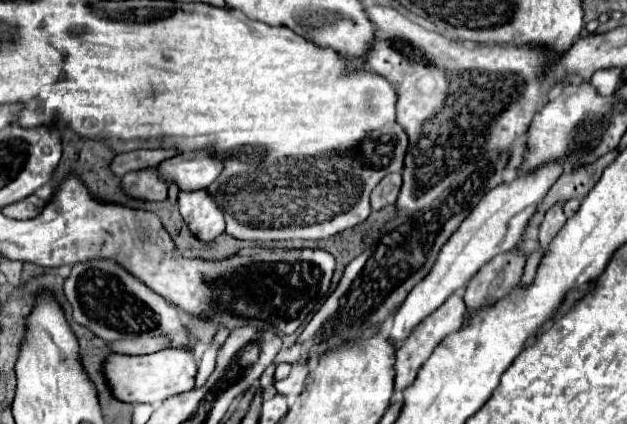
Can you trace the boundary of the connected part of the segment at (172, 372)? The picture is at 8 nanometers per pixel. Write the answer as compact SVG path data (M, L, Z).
M165 348L159 354L149 354L149 356L115 354L105 362L103 372L105 372L117 400L159 402L159 400L171 398L179 392L187 392L187 390L195 388L197 358L193 354L193 348Z

